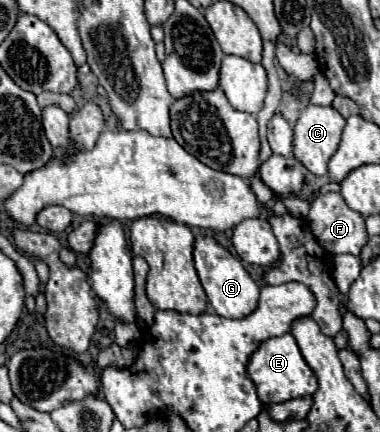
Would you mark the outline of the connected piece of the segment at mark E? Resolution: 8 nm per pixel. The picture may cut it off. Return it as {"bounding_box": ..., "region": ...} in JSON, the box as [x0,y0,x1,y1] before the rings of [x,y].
{"bounding_box":[247,332,319,404],"region":[[[287,332],[287,334],[279,336],[279,338],[265,340],[261,344],[261,348],[257,348],[257,352],[251,356],[249,366],[247,366],[247,374],[255,382],[257,394],[261,398],[261,402],[265,402],[265,404],[287,402],[291,398],[313,394],[317,390],[317,386],[319,386],[315,372],[309,368],[305,358],[301,356],[299,346],[297,346],[291,332]]]}

